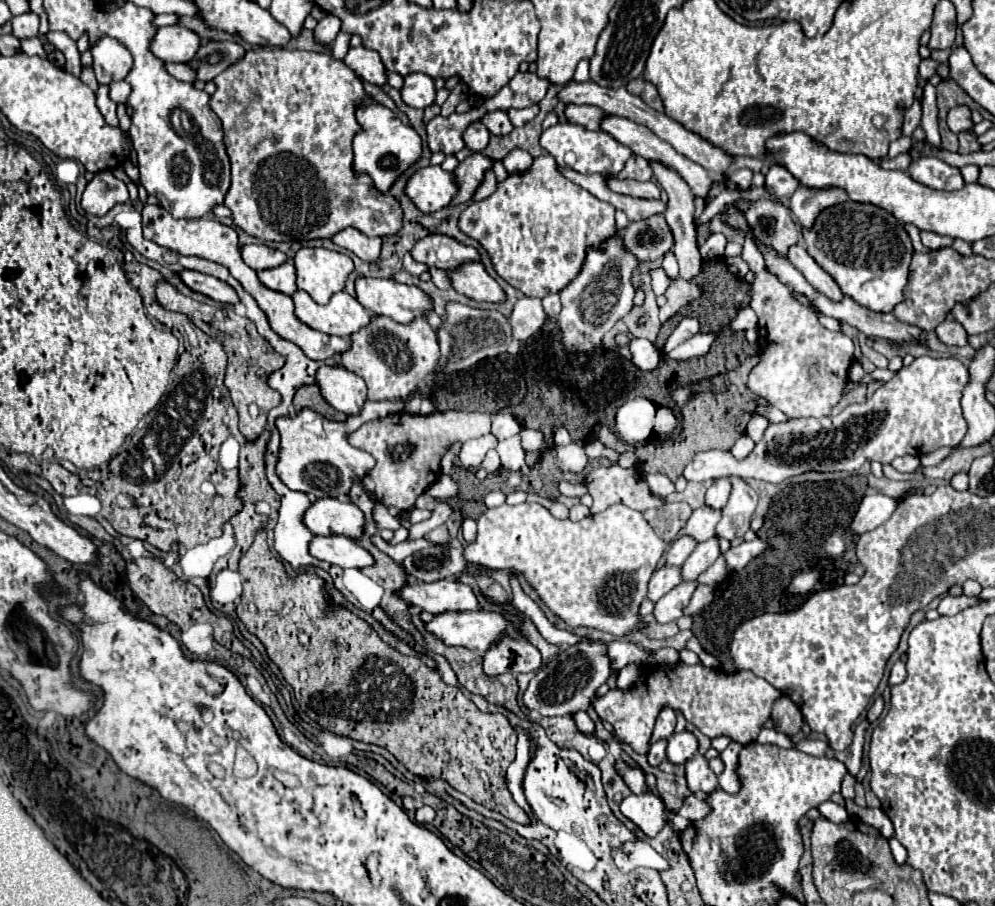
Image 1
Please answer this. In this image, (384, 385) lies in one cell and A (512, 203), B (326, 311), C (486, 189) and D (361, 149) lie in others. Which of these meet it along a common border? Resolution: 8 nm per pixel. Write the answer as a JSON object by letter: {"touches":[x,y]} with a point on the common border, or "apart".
{"A":"apart","B":{"touches":[361,327]},"C":"apart","D":"apart"}

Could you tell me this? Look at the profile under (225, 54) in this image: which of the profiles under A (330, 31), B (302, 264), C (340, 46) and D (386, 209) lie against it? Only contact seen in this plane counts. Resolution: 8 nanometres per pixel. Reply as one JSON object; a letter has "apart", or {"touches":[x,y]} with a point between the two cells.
{"A":"apart","B":"apart","C":"apart","D":{"touches":[229,65]}}

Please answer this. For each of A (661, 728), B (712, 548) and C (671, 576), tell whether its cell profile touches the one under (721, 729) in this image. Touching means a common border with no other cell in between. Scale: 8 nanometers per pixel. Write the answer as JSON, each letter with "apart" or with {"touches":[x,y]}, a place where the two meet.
{"A":{"touches":[656,719]},"B":"apart","C":"apart"}

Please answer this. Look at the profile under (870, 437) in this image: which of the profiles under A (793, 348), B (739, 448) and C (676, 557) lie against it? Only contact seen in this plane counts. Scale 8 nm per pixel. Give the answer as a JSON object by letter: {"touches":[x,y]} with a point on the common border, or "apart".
{"A":{"touches":[808,416]},"B":{"touches":[744,457]},"C":"apart"}

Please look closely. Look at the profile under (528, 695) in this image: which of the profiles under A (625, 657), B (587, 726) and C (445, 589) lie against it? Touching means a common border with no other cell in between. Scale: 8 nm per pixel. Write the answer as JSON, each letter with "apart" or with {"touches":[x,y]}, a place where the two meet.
{"A":{"touches":[609,662]},"B":{"touches":[578,711]},"C":"apart"}

